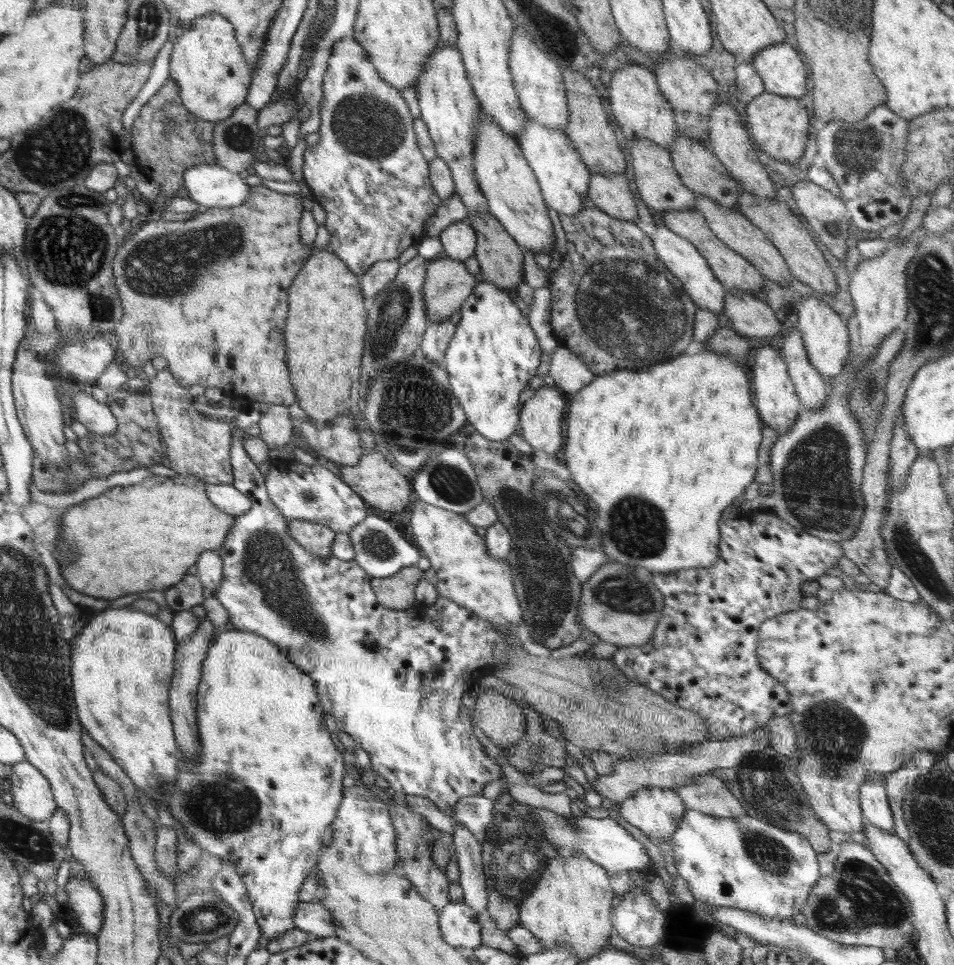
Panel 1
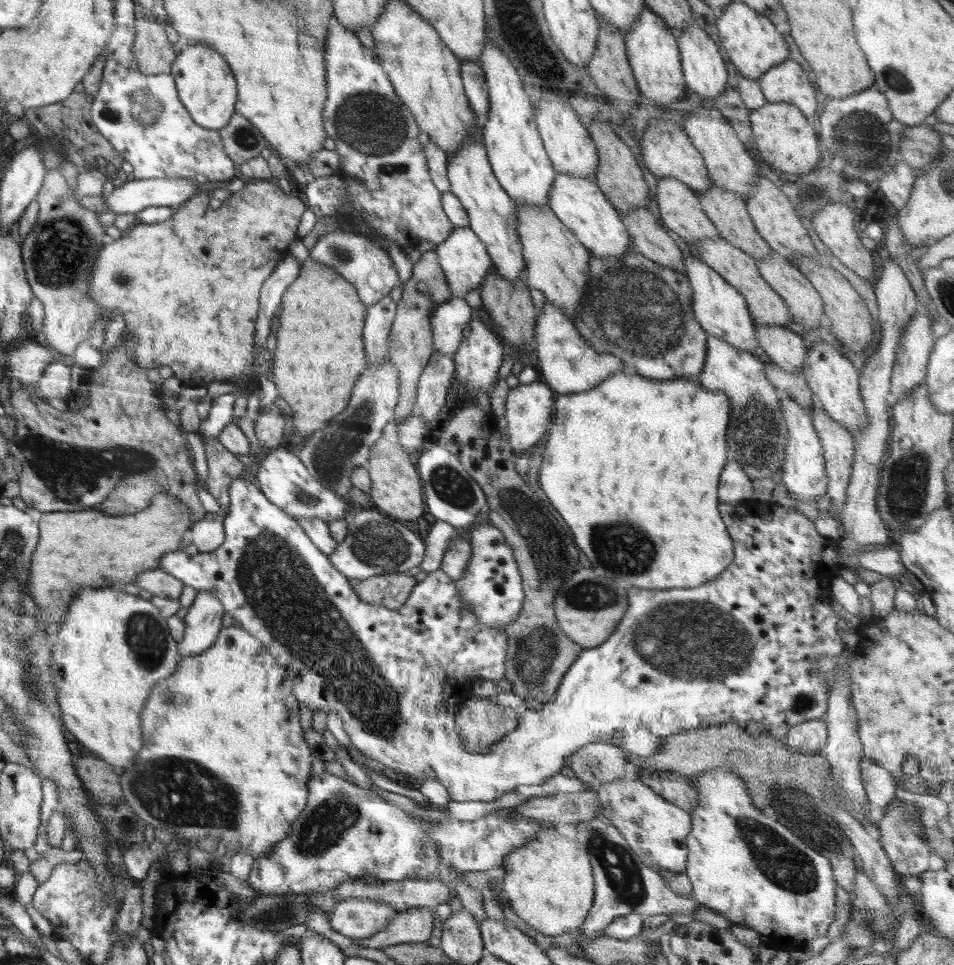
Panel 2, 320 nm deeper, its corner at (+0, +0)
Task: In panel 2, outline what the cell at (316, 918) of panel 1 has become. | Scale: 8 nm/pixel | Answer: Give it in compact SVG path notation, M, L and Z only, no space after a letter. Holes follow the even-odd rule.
M369 898L341 900L328 914L330 926L342 936L364 939L382 932L395 911L386 901Z

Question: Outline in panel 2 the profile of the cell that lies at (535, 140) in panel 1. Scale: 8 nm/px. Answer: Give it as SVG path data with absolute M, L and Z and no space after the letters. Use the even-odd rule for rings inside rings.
M565 172L555 175L554 184L548 193L549 207L554 215L573 233L578 242L598 258L625 256L634 249L630 233L624 227L613 204L598 188L595 180L587 176L572 176Z

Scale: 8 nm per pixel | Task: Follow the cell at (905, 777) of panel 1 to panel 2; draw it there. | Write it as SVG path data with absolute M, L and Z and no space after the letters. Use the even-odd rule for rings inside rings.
M897 797L890 802L887 807L885 817L876 824L879 829L881 847L893 864L893 870L896 871L901 880L906 879L907 876L918 875L928 870L928 859L930 856L930 847L928 841L922 834L922 812L919 812L916 804L913 804L913 810L908 811L906 805L902 803Z

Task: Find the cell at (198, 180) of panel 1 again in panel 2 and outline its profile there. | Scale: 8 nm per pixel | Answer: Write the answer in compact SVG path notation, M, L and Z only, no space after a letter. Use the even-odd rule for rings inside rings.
M135 178L132 181L126 181L120 187L116 187L111 193L104 195L103 192L101 197L110 209L110 212L112 211L116 215L126 213L137 214L144 210L144 208L150 208L152 205L176 207L179 204L184 204L194 195L200 194L200 192L196 192L199 185L199 182L189 178Z

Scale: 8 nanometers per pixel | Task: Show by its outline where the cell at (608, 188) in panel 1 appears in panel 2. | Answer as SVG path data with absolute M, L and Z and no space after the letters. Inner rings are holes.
M638 207L620 217L622 224L630 233L634 249L642 256L685 274L682 251L664 227L656 221L650 210Z

